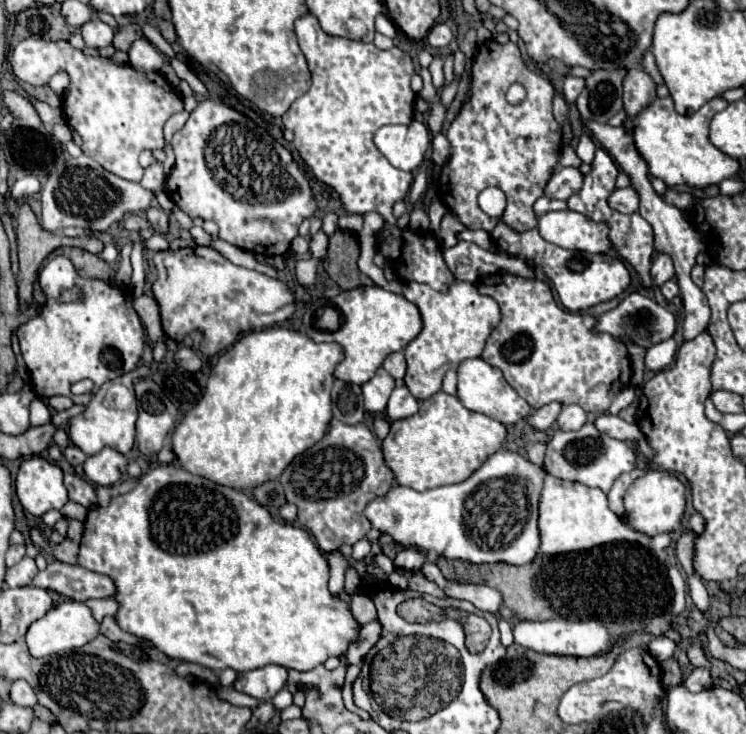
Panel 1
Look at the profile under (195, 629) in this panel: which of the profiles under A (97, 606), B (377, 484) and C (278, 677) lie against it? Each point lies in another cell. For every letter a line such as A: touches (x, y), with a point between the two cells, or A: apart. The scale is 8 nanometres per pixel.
A: touches (118, 605)
B: touches (311, 538)
C: touches (262, 667)

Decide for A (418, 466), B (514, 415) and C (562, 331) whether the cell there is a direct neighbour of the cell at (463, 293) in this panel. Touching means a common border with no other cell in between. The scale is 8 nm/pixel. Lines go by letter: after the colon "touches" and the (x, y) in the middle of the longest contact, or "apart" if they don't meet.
A: touches (430, 396)
B: touches (467, 359)
C: touches (499, 312)

